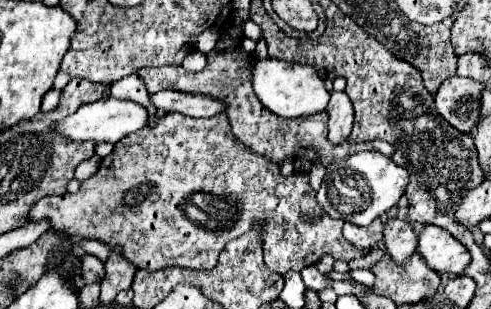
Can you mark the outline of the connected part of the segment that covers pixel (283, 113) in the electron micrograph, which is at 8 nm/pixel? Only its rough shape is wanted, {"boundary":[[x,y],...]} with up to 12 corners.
{"boundary":[[257,60],[253,90],[281,118],[319,114],[329,92],[313,66]]}

